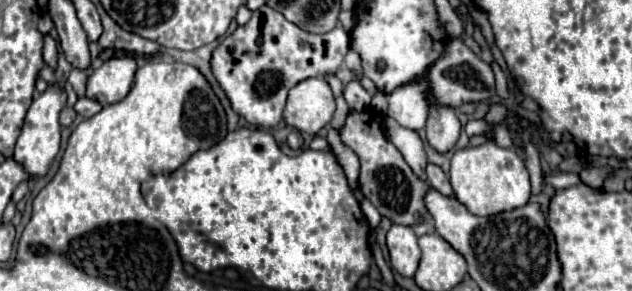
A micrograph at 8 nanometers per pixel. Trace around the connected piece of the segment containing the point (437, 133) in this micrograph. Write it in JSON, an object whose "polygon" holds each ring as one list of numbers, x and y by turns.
{"polygon":[[430,108,428,124,426,124,426,140,428,144,444,154,456,146,456,140,460,136,460,122,456,118,456,112,452,108]]}

